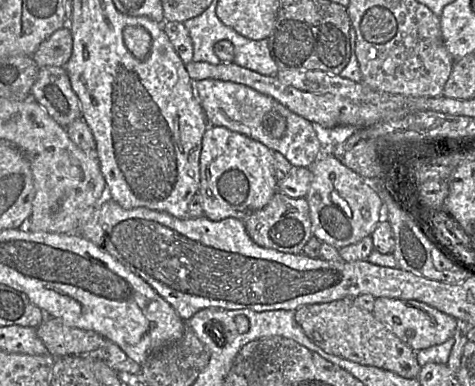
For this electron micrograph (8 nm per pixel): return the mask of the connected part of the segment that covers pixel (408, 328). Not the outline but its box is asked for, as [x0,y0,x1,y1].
[372,298,457,352]

